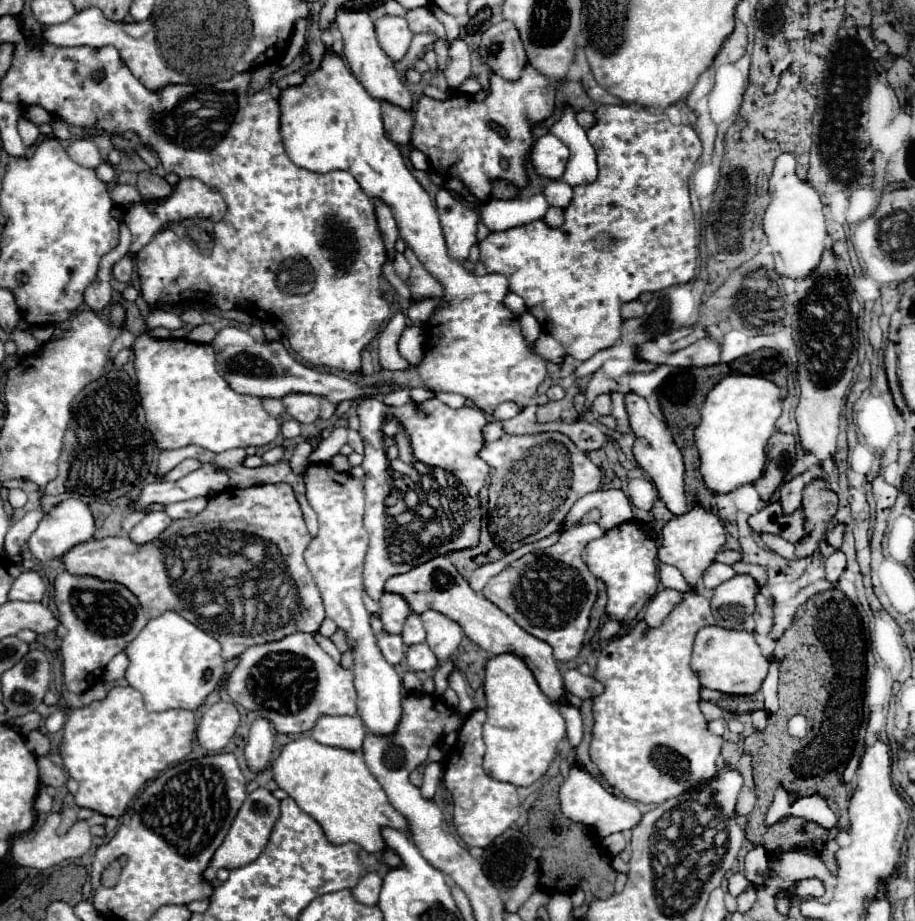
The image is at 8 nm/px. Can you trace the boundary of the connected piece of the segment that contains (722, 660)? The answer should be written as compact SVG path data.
M720 626L700 628L694 640L692 652L692 670L698 674L700 684L710 690L724 694L754 694L760 690L762 680L768 674L768 658L762 656L760 646L754 640L752 632L744 630L726 630Z

